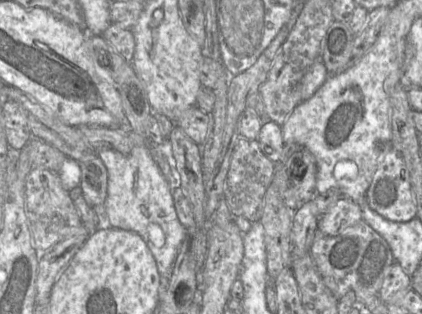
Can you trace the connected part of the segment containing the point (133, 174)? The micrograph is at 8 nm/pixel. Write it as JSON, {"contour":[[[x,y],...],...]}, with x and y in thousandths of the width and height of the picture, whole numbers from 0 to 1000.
{"contour":[[[346,459],[320,462],[306,490],[268,475],[230,478],[256,548],[254,627],[244,650],[263,726],[329,745],[358,799],[379,879],[400,882],[445,732],[427,710],[403,586],[384,557]]]}

